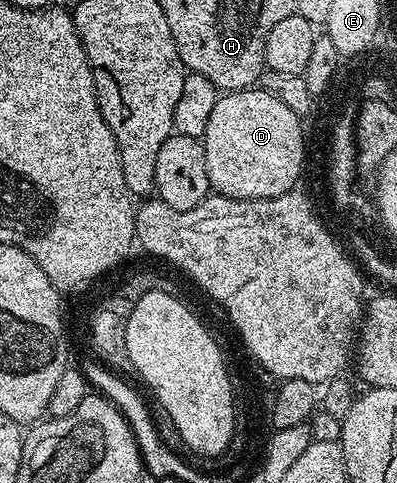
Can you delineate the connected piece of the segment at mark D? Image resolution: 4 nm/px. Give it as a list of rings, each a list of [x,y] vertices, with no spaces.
[[[247,89],[245,91],[232,91],[229,93],[219,94],[216,101],[216,109],[212,109],[212,117],[208,117],[208,129],[206,134],[202,136],[202,148],[204,149],[204,161],[208,161],[208,181],[211,188],[217,194],[227,195],[233,199],[263,199],[264,197],[280,197],[287,195],[299,186],[298,178],[302,175],[302,166],[306,163],[306,139],[302,136],[303,120],[296,113],[292,113],[288,109],[288,105],[284,105],[281,98],[274,96],[273,93],[263,89]]]

